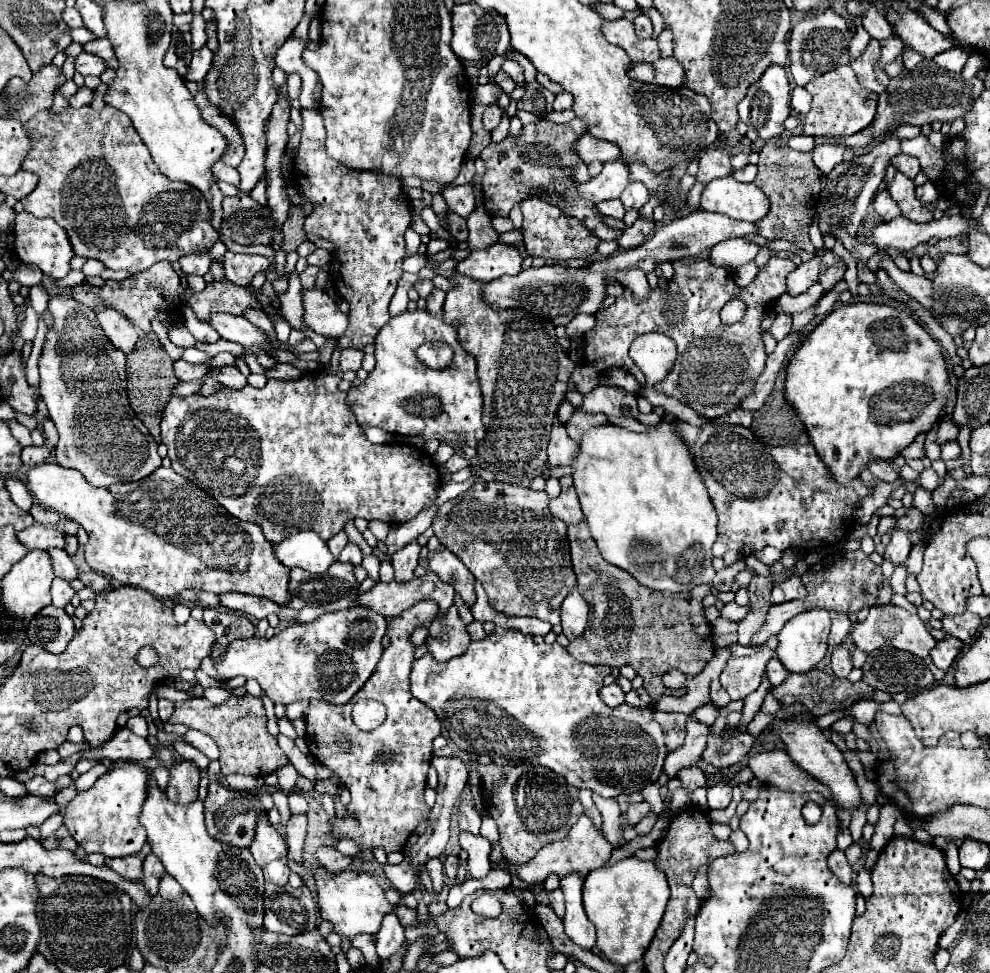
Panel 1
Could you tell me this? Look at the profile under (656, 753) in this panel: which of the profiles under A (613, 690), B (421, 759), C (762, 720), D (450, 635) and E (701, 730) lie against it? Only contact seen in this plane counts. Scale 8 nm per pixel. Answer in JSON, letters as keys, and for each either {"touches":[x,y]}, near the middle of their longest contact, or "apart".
{"A":{"touches":[605,703]},"B":{"touches":[419,699]},"C":"apart","D":{"touches":[449,659]},"E":{"touches":[664,761]}}

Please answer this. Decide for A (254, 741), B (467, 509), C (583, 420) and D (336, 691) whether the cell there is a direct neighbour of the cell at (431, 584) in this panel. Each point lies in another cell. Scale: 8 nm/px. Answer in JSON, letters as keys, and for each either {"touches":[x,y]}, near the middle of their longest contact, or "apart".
{"A":"apart","B":"apart","C":"apart","D":{"touches":[372,609]}}

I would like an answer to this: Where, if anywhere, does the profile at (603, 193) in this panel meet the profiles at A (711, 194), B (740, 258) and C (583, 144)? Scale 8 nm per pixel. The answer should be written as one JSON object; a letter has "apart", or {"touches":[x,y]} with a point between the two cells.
{"A":"apart","B":"apart","C":{"touches":[612,160]}}

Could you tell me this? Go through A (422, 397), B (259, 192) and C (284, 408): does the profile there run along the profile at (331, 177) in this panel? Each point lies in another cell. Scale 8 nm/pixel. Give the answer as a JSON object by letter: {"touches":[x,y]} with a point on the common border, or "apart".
{"A":{"touches":[380,329]},"B":"apart","C":{"touches":[352,347]}}

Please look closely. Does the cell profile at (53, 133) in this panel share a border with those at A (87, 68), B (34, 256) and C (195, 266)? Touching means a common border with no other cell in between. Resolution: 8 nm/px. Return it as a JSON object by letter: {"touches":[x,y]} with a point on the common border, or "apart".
{"A":"apart","B":{"touches":[57,223]},"C":{"touches":[192,253]}}

